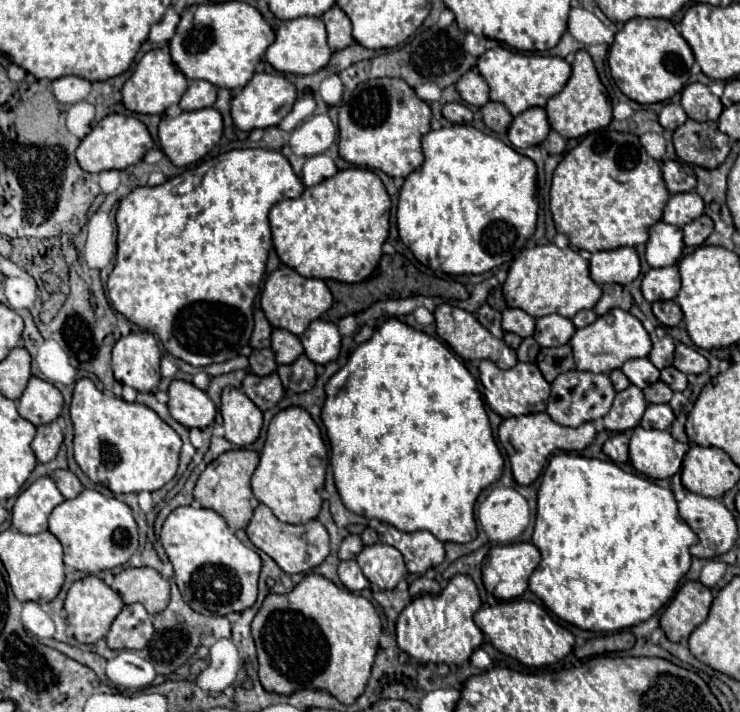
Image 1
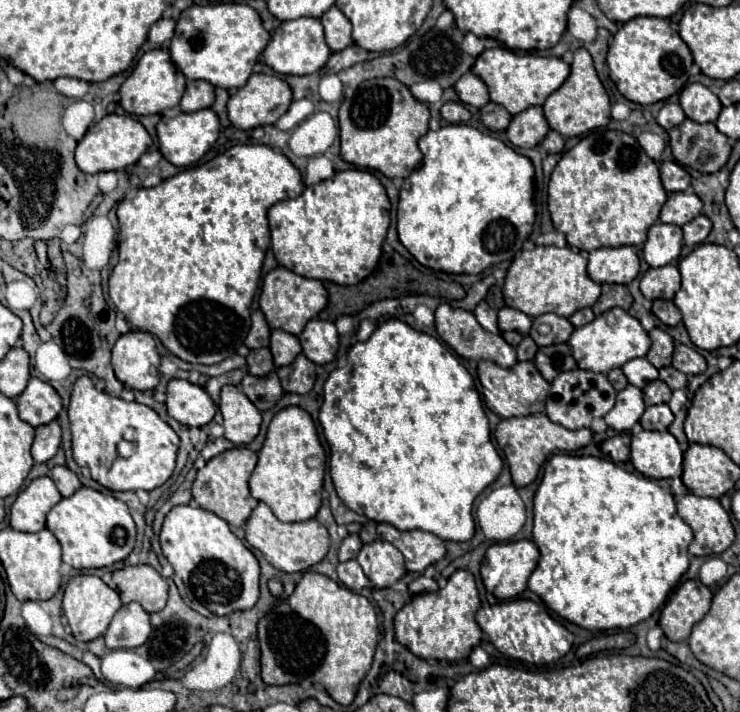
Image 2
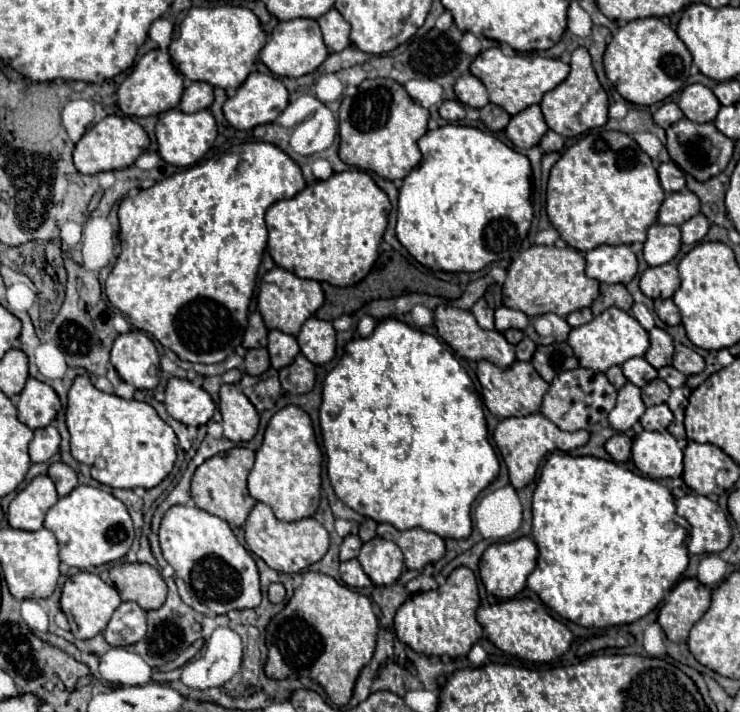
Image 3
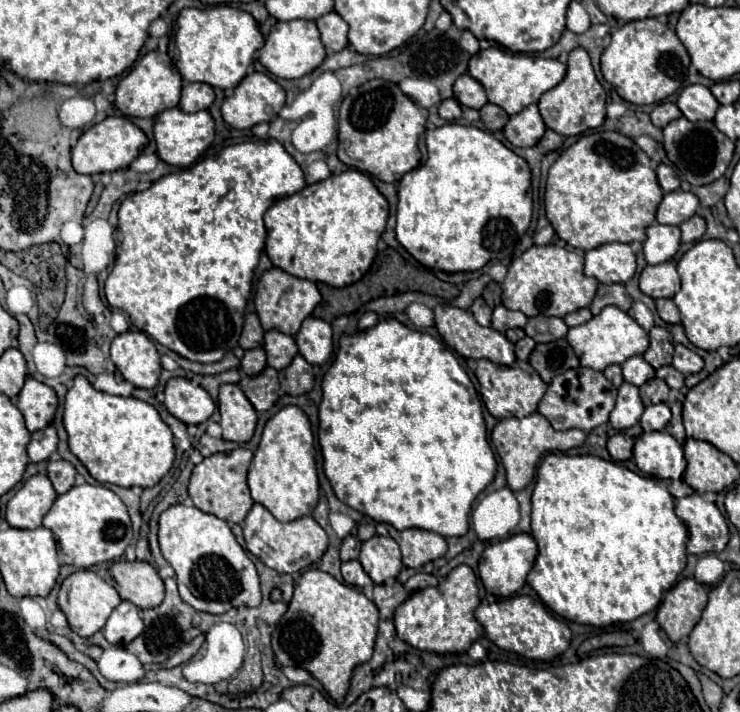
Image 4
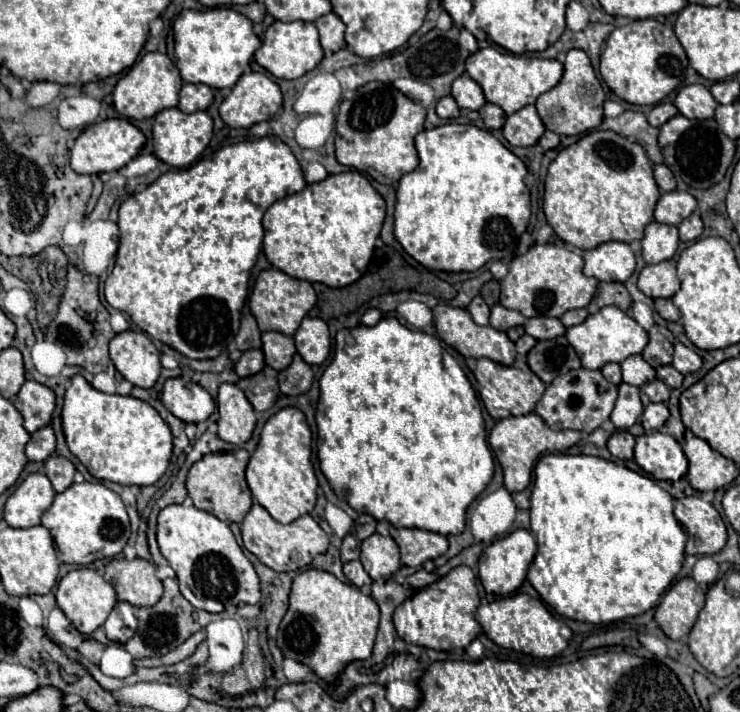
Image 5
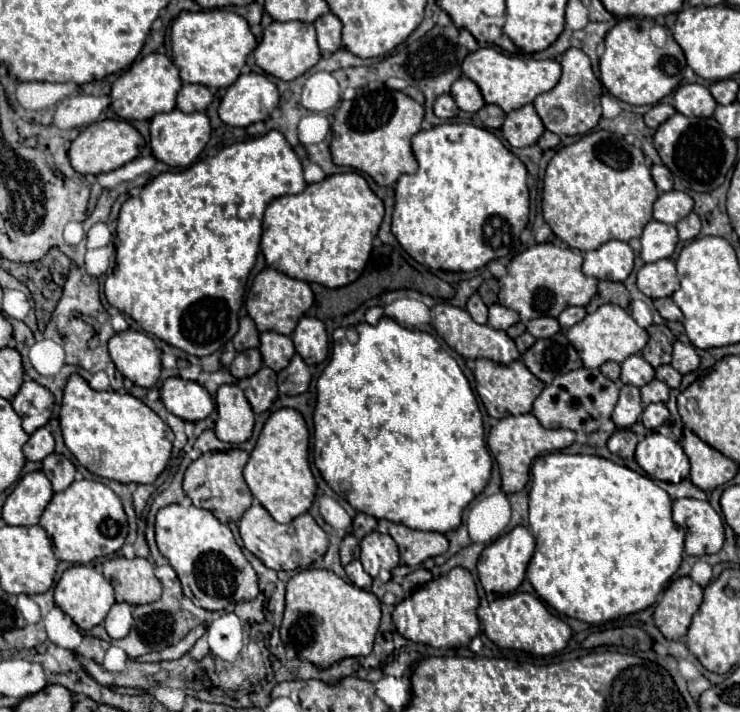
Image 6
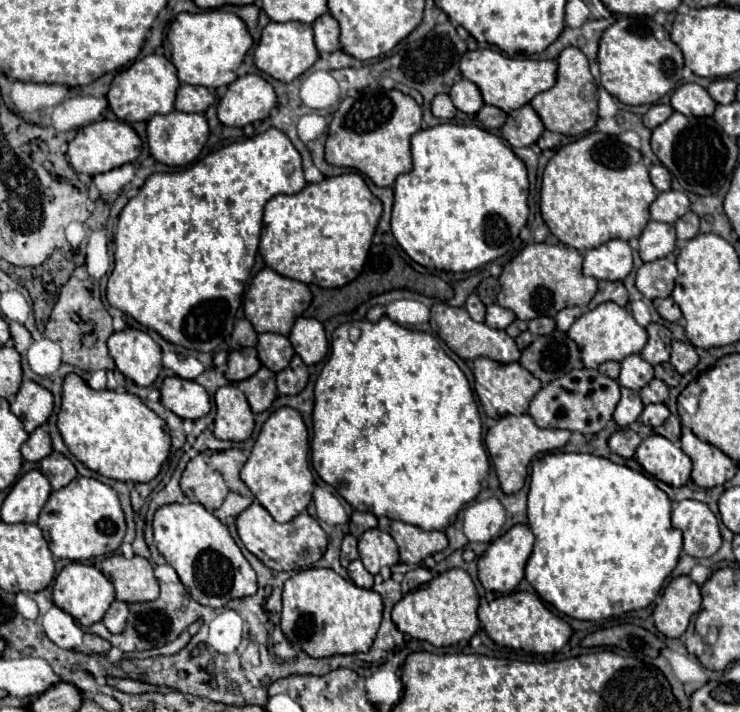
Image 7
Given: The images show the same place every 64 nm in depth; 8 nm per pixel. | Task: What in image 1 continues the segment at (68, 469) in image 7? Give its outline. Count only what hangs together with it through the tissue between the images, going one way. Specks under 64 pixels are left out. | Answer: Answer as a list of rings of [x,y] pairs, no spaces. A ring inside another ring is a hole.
[[[68,468],[66,470],[54,470],[52,472],[52,480],[56,482],[56,486],[58,486],[58,490],[62,492],[62,496],[64,498],[74,498],[74,496],[78,496],[80,492],[82,492],[82,484],[80,484],[80,480],[76,478],[76,474],[72,474]]]

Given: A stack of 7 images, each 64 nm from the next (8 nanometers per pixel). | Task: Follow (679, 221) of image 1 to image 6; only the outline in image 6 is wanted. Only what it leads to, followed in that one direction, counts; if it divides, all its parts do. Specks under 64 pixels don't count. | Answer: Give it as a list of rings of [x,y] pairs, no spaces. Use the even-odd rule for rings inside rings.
[[[670,190],[658,196],[654,202],[654,220],[664,224],[676,224],[682,220],[694,206],[694,200],[680,190]]]

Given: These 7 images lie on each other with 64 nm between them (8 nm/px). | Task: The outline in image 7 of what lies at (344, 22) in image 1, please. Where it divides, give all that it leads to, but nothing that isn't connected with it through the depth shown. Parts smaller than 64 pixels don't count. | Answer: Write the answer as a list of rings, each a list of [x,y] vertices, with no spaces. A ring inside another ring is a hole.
[[[322,14],[312,24],[312,30],[314,30],[316,48],[320,54],[330,54],[330,52],[340,48],[340,40],[338,40],[340,28],[338,28],[338,22],[330,14]]]

